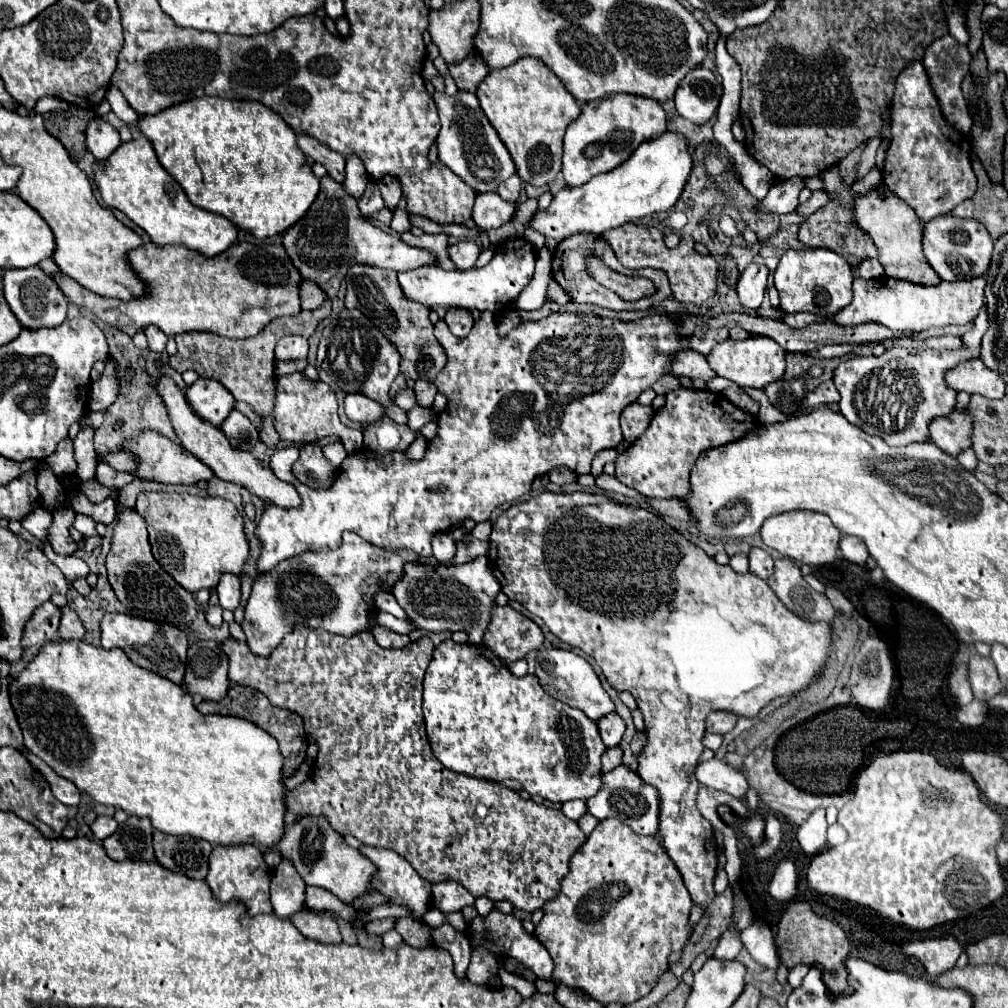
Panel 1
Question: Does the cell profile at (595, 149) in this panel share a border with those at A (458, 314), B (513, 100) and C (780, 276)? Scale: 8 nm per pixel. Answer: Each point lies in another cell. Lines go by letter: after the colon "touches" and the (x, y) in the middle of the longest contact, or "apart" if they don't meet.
A: apart
B: touches (564, 135)
C: apart

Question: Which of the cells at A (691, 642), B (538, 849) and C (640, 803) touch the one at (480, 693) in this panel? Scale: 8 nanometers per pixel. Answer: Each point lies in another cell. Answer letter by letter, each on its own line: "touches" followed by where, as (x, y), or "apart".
A: apart
B: touches (431, 746)
C: touches (598, 789)

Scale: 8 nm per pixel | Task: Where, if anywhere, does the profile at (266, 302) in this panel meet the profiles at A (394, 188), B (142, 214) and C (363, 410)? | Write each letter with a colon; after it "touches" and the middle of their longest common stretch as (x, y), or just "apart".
A: apart
B: touches (191, 250)
C: apart

